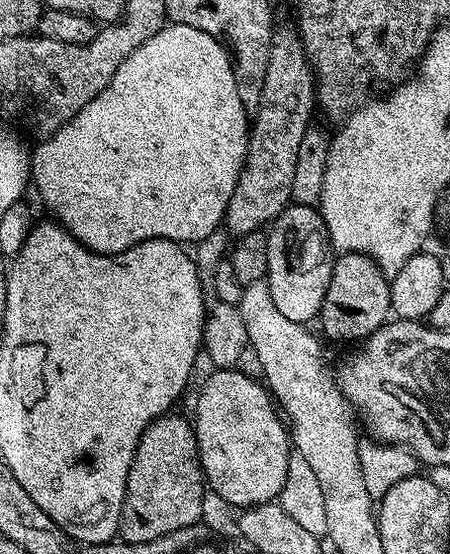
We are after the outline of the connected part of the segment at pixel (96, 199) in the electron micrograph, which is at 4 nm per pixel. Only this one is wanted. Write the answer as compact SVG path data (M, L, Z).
M179 24L165 25L152 38L147 38L129 58L120 65L118 72L78 112L72 117L64 127L56 131L55 134L43 139L42 152L44 158L44 170L35 171L34 186L44 193L42 202L45 207L53 210L55 221L63 229L67 230L72 237L80 241L87 250L92 250L95 254L121 254L124 250L129 250L131 246L142 244L151 238L168 238L172 242L181 244L199 244L211 239L212 233L225 221L230 196L234 196L234 188L240 179L240 173L244 171L244 157L248 154L248 139L250 137L250 114L244 111L246 105L242 97L241 87L236 87L237 79L234 77L234 62L229 51L225 49L221 41L212 37L205 30L195 30L192 26L182 26Z

